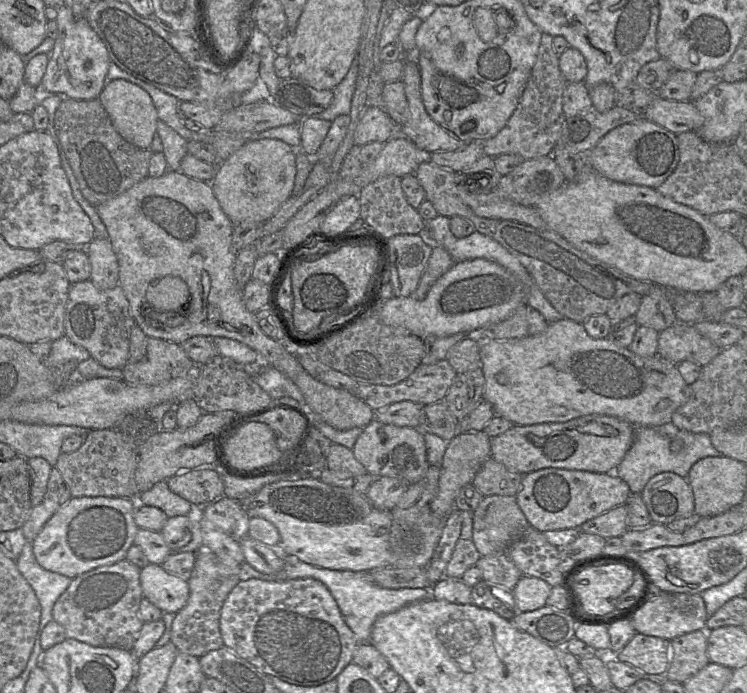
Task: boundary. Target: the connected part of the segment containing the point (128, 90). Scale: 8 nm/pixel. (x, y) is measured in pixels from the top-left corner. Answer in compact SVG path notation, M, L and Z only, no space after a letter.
M116 79L105 85L98 100L109 115L117 132L130 144L149 149L157 133L159 121L157 110L150 95L137 85L123 79Z

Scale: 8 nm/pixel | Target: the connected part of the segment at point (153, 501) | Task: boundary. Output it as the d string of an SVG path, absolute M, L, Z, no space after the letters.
M167 481L154 484L149 490L140 493L136 502L141 505L160 508L167 516L186 516L193 513L194 505L172 492Z

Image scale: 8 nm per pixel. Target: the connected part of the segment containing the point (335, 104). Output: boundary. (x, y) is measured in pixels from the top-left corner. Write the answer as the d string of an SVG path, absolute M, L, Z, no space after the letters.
M358 53L344 79L332 90L333 100L323 112L313 115L318 119L333 120L340 115L349 115L358 74Z

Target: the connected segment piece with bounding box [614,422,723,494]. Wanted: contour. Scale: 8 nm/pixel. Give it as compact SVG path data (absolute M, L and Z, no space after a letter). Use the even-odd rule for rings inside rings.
M671 422L658 427L634 427L634 430L630 449L614 470L614 473L628 484L631 494L641 494L647 482L659 473L673 472L686 479L691 467L700 459L723 456L712 445L709 434L691 433L677 428ZM671 440L683 441L679 452L674 453L670 450Z

